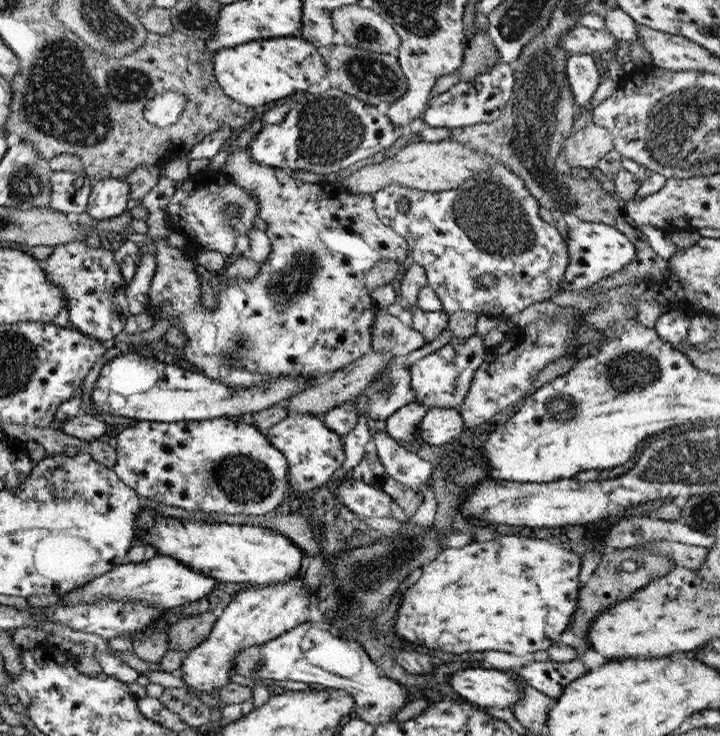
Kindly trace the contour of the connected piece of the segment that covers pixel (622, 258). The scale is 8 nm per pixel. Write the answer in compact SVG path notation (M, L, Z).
M578 222L568 228L567 251L569 263L561 278L563 290L580 292L596 284L602 278L613 275L623 269L632 259L635 248L626 235L621 234L615 227L598 222Z

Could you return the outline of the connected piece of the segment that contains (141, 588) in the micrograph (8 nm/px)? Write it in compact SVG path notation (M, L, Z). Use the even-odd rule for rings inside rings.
M157 554L154 558L145 562L129 563L125 561L121 566L113 568L110 572L106 572L106 574L94 578L86 585L66 594L58 604L96 603L102 596L112 597L114 601L136 601L138 599L142 603L146 603L148 607L168 610L207 598L215 590L218 583L220 581L216 581L214 577L192 571L190 567L182 565L178 560L167 554Z

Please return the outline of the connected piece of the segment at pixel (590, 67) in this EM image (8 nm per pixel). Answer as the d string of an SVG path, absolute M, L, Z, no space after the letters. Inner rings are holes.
M570 55L565 69L576 105L582 107L588 104L603 81L596 65L595 55Z

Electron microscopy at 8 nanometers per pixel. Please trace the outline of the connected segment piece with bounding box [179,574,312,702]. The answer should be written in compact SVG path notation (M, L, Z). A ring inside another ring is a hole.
M300 574L298 578L282 584L251 585L239 589L223 615L215 622L207 640L184 655L179 674L186 684L198 692L210 694L220 702L217 692L232 683L230 675L236 674L233 670L236 653L252 646L264 646L266 642L275 640L309 620L312 594L308 592L304 578L305 574Z

